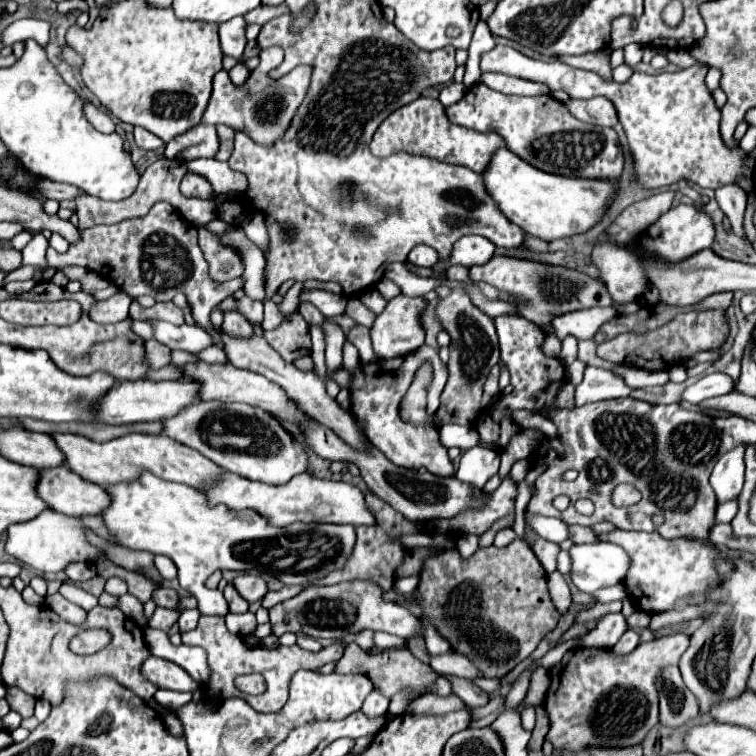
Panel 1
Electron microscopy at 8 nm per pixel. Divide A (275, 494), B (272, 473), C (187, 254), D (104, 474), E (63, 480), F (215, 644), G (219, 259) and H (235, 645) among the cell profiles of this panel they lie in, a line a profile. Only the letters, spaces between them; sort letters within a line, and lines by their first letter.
A
B
C
D
E
F H
G

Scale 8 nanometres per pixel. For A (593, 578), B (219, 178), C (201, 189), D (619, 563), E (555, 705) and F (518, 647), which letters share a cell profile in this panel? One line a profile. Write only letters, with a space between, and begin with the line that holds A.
A D
B
C
E
F

